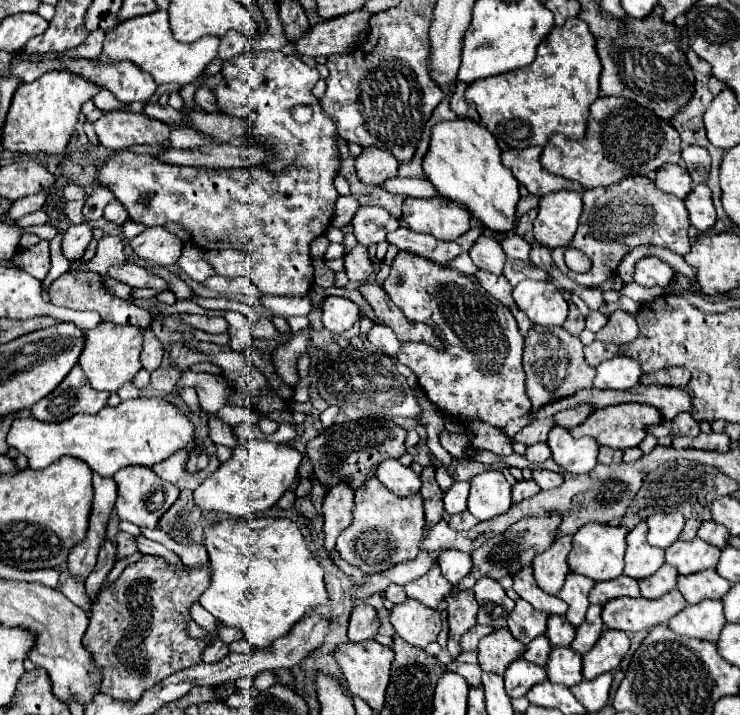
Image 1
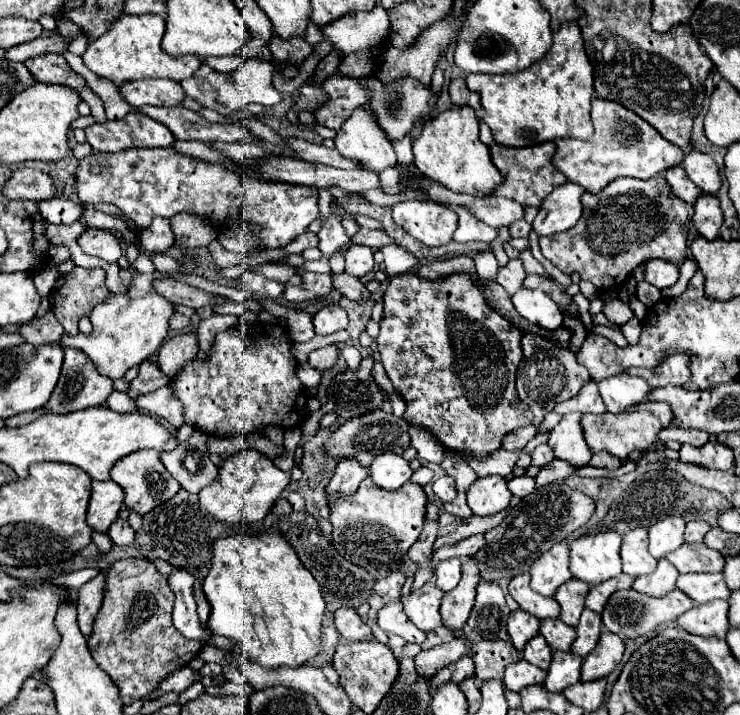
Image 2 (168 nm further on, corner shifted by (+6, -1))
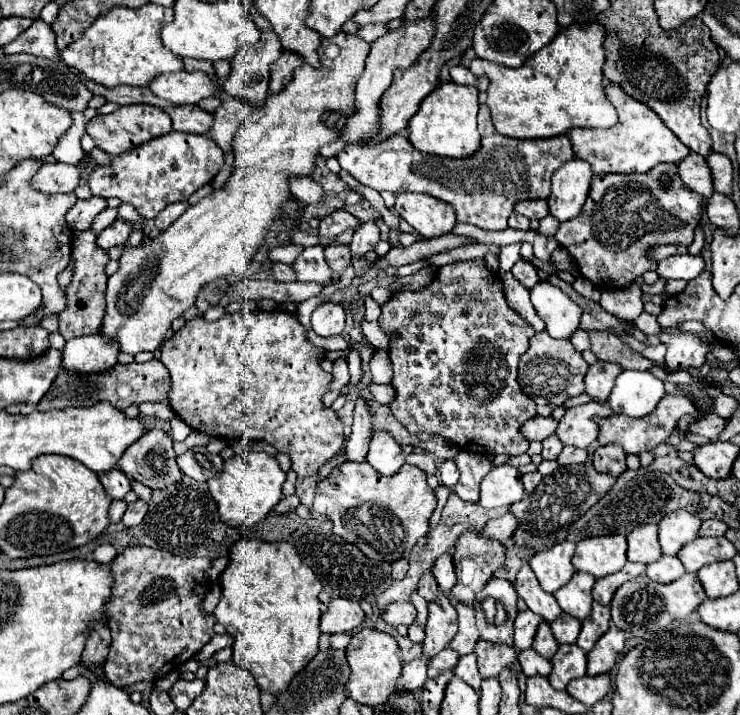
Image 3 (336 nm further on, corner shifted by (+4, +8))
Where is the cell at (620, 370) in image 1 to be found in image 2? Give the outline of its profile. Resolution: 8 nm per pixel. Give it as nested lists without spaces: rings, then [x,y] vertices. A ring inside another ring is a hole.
[[[624,372],[600,380],[598,388],[600,388],[600,396],[606,404],[606,410],[612,414],[628,412],[634,404],[646,402],[646,396],[652,390],[650,384],[646,384],[646,380],[624,374]]]

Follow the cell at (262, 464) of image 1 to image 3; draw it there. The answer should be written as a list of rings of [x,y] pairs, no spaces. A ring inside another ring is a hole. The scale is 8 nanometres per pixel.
[[[252,451],[248,455],[234,455],[224,461],[224,469],[218,477],[208,481],[208,489],[212,499],[218,505],[220,519],[228,525],[254,525],[266,517],[266,513],[282,499],[282,483],[286,481],[286,473],[280,469],[278,461],[264,453]]]

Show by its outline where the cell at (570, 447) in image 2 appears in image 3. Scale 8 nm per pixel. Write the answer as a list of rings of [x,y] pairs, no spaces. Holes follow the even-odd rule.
[[[592,401],[586,405],[572,407],[558,421],[556,435],[562,441],[562,445],[588,449],[598,437],[598,423],[594,421],[594,417],[608,415],[608,413],[610,413],[608,403],[594,403]]]

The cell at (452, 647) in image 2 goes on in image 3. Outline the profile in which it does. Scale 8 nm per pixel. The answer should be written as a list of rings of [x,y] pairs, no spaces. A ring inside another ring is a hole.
[[[420,655],[420,657],[412,659],[410,663],[406,663],[396,691],[420,691],[426,681],[426,671],[428,671],[430,659],[432,657],[428,657],[428,655]]]

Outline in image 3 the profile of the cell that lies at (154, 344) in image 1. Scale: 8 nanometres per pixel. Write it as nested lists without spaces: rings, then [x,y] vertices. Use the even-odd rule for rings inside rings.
[[[152,359],[148,363],[130,363],[130,365],[116,365],[110,373],[100,375],[68,375],[62,371],[56,381],[52,383],[50,391],[44,399],[36,405],[38,411],[48,409],[66,409],[66,407],[88,407],[98,401],[108,401],[118,409],[126,409],[128,405],[144,403],[144,401],[164,401],[170,387],[168,369],[160,359]]]

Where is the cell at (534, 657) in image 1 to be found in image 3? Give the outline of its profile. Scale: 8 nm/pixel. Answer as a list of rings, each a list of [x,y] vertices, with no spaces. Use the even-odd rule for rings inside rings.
[[[546,621],[540,623],[538,627],[538,633],[534,637],[534,643],[532,643],[532,649],[536,649],[544,659],[552,659],[552,655],[556,653],[558,649],[558,643],[550,631],[550,625]]]

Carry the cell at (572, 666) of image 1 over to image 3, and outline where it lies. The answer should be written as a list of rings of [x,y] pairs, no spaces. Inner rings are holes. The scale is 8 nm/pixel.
[[[576,643],[560,645],[556,655],[552,657],[552,673],[548,677],[552,687],[564,691],[572,679],[584,675],[586,675],[586,653]]]

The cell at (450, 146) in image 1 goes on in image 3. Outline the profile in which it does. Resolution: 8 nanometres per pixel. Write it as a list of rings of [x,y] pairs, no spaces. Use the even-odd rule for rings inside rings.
[[[444,83],[438,89],[434,89],[422,103],[418,113],[410,119],[410,143],[420,153],[440,155],[440,157],[472,157],[480,151],[480,133],[476,123],[478,113],[478,89],[476,87],[464,87],[456,83]]]

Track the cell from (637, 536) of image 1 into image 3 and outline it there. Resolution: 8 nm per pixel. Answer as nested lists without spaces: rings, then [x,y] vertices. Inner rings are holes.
[[[642,525],[628,535],[628,561],[652,563],[660,559],[662,551],[658,545],[658,527]]]

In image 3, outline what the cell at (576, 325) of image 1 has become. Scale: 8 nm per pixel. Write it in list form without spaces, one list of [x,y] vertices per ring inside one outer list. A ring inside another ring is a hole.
[[[578,329],[575,334],[570,339],[571,343],[579,352],[583,352],[586,349],[590,349],[591,344],[588,338],[588,335],[582,329]]]

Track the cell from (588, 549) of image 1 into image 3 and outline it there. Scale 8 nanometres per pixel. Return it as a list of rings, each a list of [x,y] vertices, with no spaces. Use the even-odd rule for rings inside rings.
[[[600,535],[588,537],[576,543],[572,565],[576,571],[604,577],[616,573],[626,563],[626,537],[624,535]]]

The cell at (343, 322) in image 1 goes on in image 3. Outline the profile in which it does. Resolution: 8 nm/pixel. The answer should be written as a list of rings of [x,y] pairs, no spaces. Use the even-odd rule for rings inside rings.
[[[326,301],[326,303],[318,305],[312,313],[312,329],[322,337],[340,335],[344,329],[344,317],[346,317],[346,313],[340,303]]]

